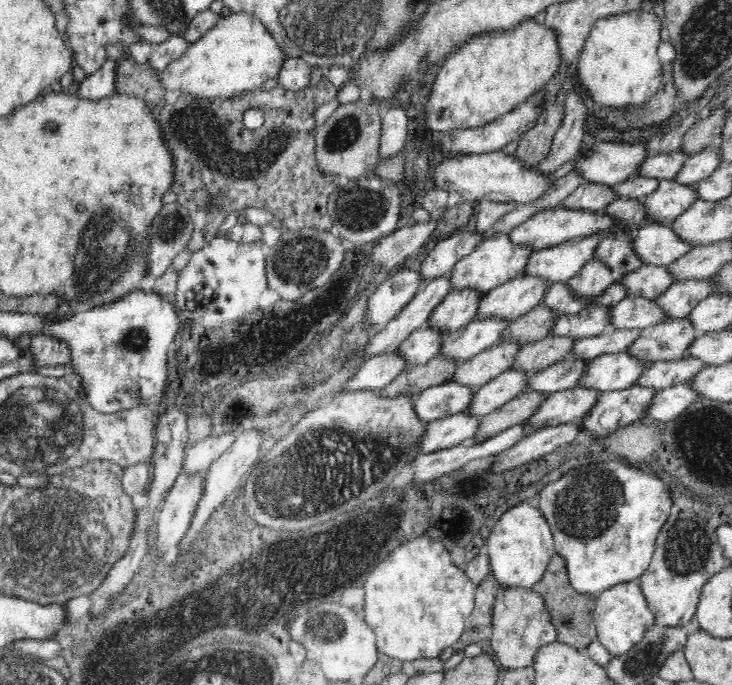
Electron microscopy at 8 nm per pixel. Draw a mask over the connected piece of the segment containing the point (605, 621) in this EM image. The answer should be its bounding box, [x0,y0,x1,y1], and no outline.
[595,580,654,657]

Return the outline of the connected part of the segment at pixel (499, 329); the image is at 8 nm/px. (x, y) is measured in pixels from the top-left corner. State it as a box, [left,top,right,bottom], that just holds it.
[440,315,511,364]

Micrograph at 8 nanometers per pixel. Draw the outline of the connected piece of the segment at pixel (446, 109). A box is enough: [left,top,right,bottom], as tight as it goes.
[425,18,562,131]

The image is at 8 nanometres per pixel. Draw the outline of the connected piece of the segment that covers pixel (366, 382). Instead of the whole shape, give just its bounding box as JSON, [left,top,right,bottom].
[344,349,409,389]

